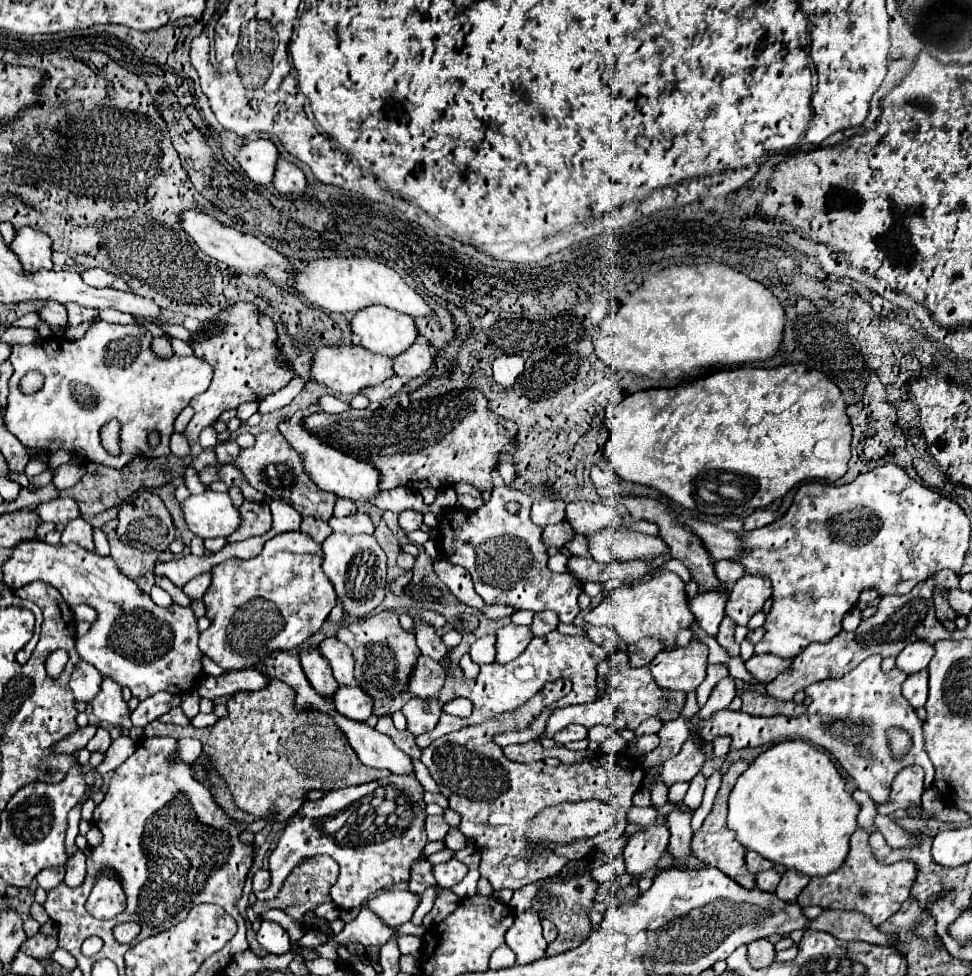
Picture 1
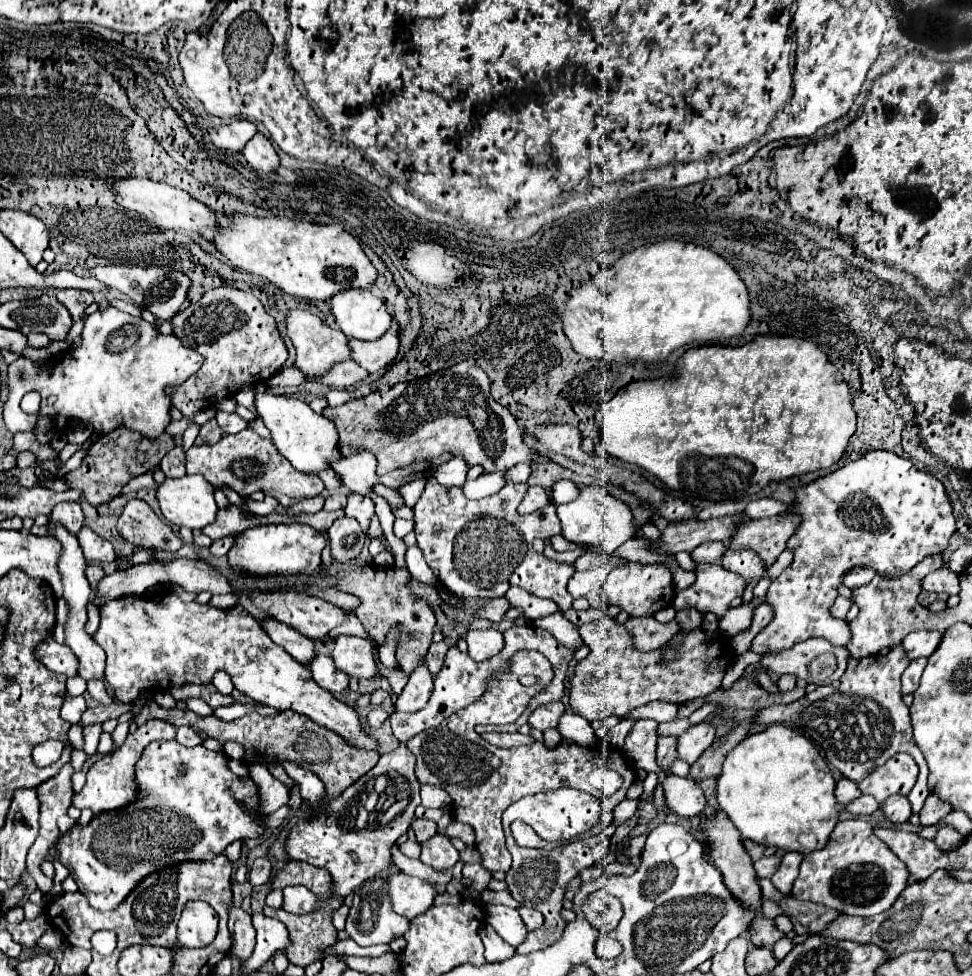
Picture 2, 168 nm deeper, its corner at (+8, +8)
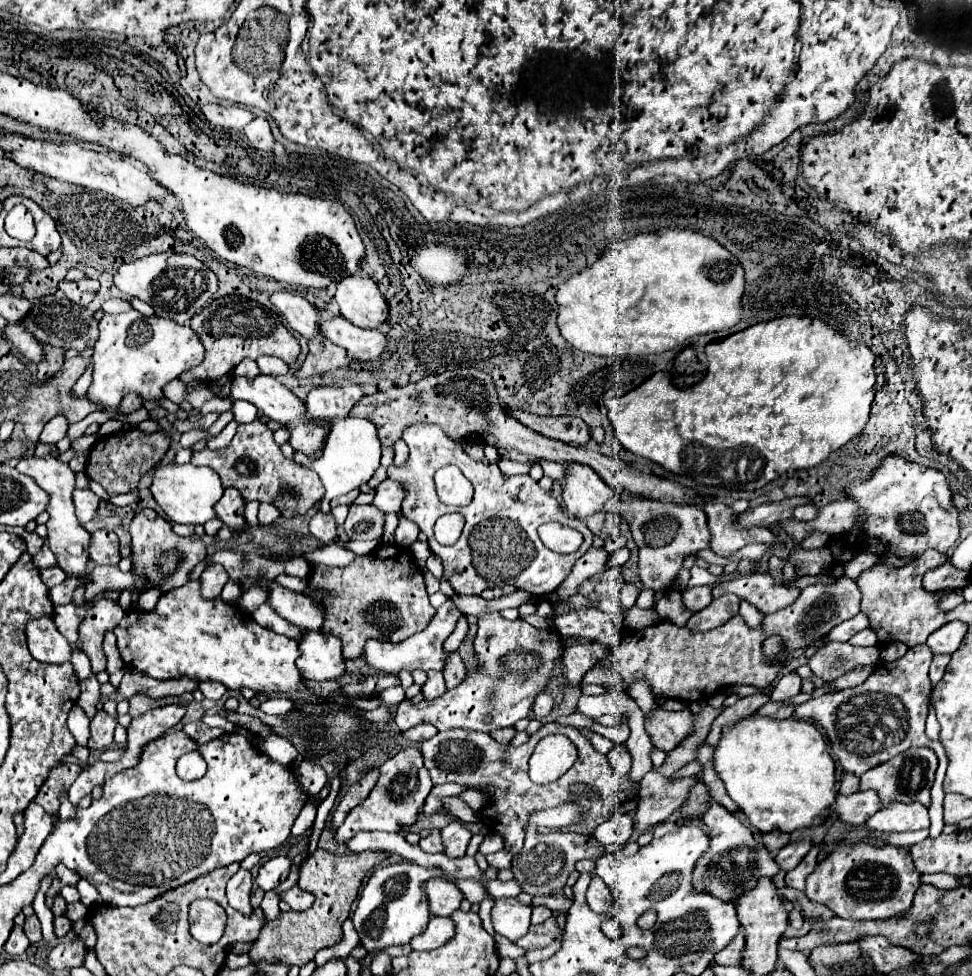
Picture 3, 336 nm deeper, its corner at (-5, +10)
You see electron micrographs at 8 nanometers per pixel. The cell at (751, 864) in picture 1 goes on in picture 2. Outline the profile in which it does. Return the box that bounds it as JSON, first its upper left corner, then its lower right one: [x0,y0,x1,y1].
[744,841,776,861]

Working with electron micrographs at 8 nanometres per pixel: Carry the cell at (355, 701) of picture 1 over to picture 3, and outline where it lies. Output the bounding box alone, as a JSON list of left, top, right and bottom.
[295,631,345,681]

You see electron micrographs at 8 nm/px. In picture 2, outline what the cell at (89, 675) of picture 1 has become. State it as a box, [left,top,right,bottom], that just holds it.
[36,641,78,677]

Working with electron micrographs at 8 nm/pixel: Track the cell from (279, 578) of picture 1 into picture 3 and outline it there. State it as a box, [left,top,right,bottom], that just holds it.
[311,511,337,543]

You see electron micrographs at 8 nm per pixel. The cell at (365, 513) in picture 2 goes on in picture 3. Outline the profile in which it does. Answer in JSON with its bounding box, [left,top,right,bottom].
[373,479,405,515]

